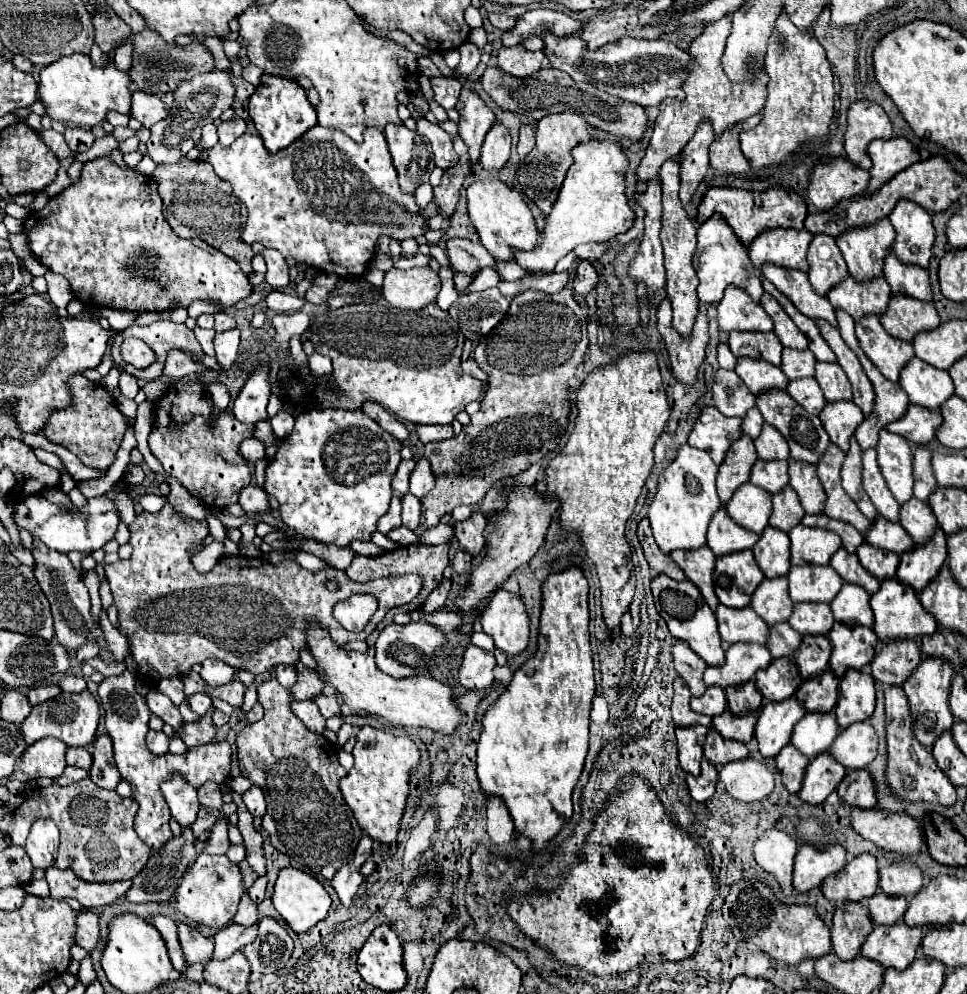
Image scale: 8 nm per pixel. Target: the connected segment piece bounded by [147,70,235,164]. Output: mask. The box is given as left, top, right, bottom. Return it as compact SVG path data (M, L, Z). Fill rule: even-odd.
M211 70L207 74L195 76L195 80L183 82L175 90L175 102L171 106L169 118L151 128L151 138L147 140L147 154L157 164L175 164L185 156L201 136L201 128L209 122L215 122L227 108L231 108L235 96L235 86L229 78L229 70Z

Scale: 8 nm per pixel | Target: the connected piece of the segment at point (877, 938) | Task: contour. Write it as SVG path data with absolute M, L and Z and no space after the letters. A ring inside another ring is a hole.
M903 922L893 926L875 926L861 946L861 956L879 962L883 968L905 970L915 960L921 938L921 928L907 928Z

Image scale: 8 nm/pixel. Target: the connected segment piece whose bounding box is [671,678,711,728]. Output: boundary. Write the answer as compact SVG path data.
M675 678L673 682L675 688L675 696L673 696L673 704L671 704L671 714L673 714L673 722L679 728L689 728L695 724L703 724L703 726L711 726L711 718L697 714L689 708L689 700L691 700L691 692L689 686L685 684L683 678Z

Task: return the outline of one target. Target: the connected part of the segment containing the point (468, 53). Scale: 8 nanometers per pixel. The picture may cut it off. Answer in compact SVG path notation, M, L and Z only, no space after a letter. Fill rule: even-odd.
M487 42L485 44L485 48L477 48L475 44L461 44L459 46L459 52L461 52L461 62L459 62L459 66L457 66L457 70L459 72L463 72L463 74L469 74L469 72L473 72L475 70L475 66L479 64L479 60L481 60L481 54L483 52L491 52L493 50L493 46Z

